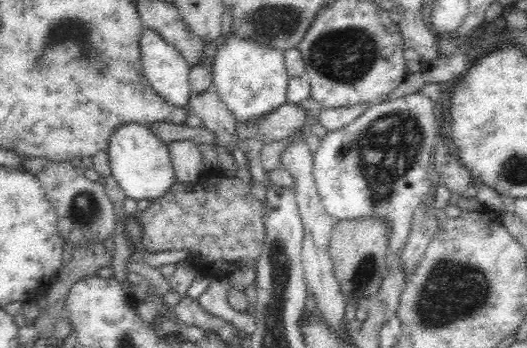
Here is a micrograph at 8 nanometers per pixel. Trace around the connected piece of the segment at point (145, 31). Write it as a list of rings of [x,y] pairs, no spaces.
[[[144,27],[141,29],[140,52],[142,61],[142,74],[149,85],[161,96],[167,103],[175,107],[188,106],[190,92],[190,66],[185,58],[172,46],[169,45],[155,30]]]

